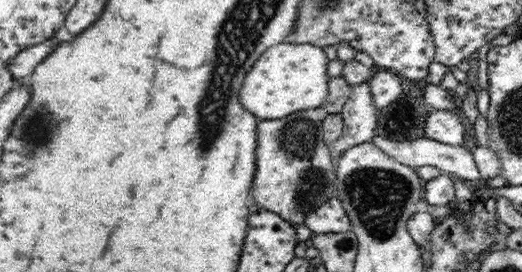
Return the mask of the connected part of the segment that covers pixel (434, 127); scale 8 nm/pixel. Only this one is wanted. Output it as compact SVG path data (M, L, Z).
M432 109L424 128L424 136L444 144L464 145L464 129L459 112Z

